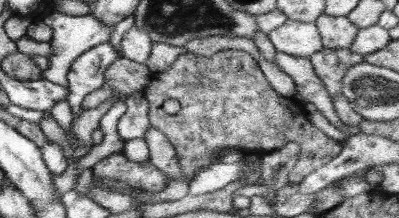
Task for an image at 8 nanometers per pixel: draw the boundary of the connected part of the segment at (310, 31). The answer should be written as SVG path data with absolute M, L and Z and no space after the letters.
M287 19L269 33L270 41L279 52L308 58L324 46L318 28L313 22Z

